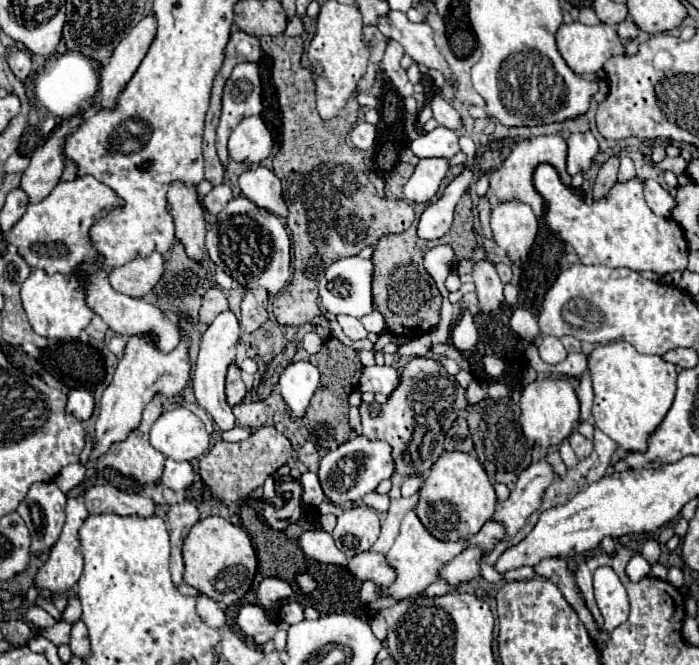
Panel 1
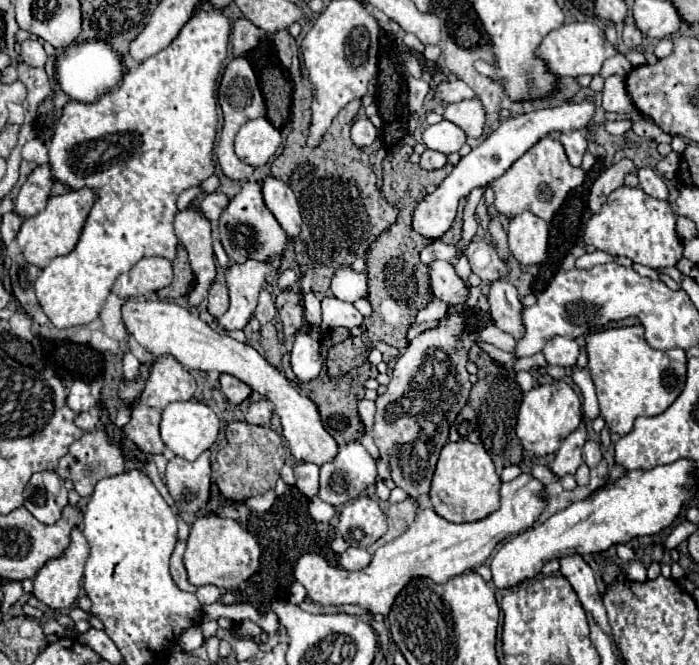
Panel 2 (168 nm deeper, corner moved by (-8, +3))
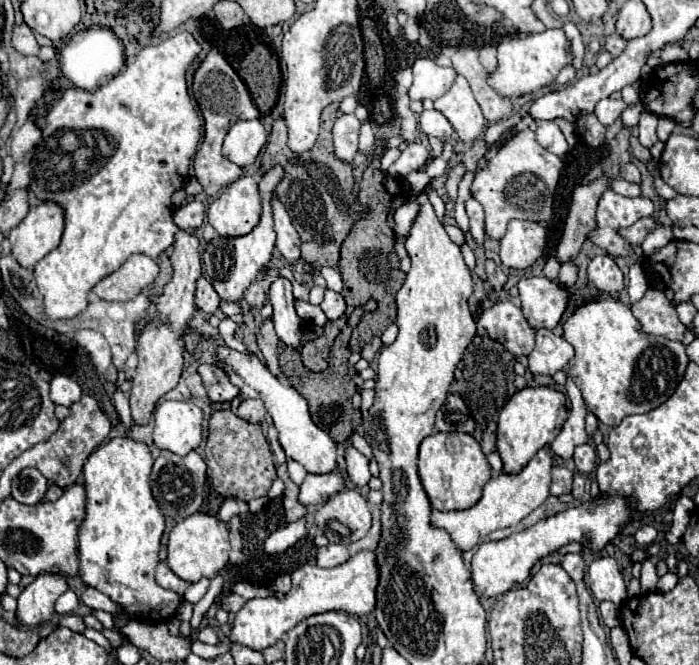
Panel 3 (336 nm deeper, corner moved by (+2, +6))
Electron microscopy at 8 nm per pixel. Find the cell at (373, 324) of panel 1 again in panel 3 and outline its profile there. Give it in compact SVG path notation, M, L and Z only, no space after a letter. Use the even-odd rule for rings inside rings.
M322 267L320 269L320 275L326 279L326 283L328 283L328 287L332 289L332 291L338 291L338 293L342 293L342 277L340 277L340 273L338 273L338 269L334 269L334 267Z

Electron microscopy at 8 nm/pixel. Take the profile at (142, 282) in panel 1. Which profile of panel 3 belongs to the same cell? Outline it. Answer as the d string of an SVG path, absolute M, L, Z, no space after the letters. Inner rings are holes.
M130 255L128 261L92 287L104 301L130 301L158 275L158 265L146 255Z

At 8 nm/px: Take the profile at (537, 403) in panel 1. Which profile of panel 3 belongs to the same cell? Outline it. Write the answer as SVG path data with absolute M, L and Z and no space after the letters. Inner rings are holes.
M524 387L516 391L508 405L500 411L498 419L498 455L502 459L502 471L512 475L518 473L544 445L552 443L560 433L568 417L566 395L554 387Z

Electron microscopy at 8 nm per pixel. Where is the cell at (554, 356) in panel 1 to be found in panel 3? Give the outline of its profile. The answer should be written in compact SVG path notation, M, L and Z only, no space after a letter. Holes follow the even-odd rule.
M540 329L536 333L534 351L528 357L528 367L532 375L554 375L564 369L572 357L574 349L564 337L554 335L550 329Z

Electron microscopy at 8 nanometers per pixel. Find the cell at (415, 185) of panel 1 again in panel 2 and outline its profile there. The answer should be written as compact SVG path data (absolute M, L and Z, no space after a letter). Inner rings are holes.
M426 150L422 156L420 156L420 166L424 170L440 170L446 166L446 156L440 154L440 152L434 152L434 150Z

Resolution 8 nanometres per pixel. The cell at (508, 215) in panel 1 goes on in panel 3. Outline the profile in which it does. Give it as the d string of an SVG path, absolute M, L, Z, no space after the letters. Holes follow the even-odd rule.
M510 221L506 235L500 239L500 259L508 269L528 269L546 247L546 229L534 221Z

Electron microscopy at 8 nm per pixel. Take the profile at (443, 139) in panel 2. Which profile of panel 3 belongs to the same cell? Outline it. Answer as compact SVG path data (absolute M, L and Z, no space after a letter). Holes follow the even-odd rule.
M430 109L430 111L422 111L420 117L418 117L418 123L420 123L420 129L426 133L426 135L432 135L436 139L448 139L452 135L452 125L450 121L436 109Z

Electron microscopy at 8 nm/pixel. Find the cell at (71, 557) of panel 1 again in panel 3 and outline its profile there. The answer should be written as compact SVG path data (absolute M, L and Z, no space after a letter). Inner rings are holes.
M42 573L24 587L18 597L16 619L26 627L40 627L54 617L56 599L68 589L66 579L58 573Z

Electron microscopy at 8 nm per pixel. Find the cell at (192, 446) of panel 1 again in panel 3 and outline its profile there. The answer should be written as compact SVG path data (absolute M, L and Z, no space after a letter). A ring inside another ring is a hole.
M164 401L154 413L154 443L176 455L188 455L202 441L202 409L190 401Z

